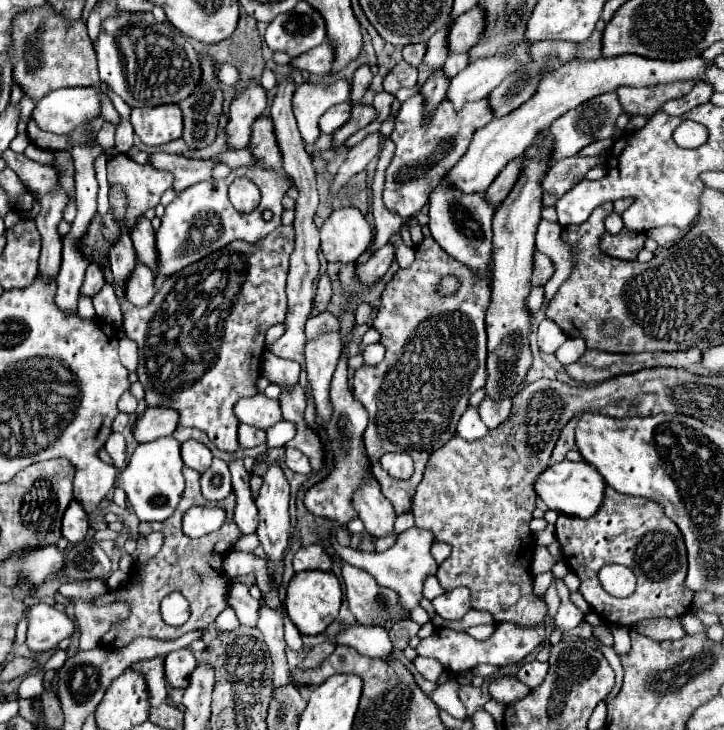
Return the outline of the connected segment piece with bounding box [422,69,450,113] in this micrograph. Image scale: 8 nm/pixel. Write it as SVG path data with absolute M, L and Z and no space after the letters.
M442 69L434 71L434 73L428 77L428 81L426 81L424 87L422 87L424 97L430 101L430 103L428 103L428 113L432 113L432 109L434 109L436 105L440 105L440 101L444 99L444 95L446 95L446 91L448 91L448 85L450 85L450 79L448 79L448 75L446 75Z

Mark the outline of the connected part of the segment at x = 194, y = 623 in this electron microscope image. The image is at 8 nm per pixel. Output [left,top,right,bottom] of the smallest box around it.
[96,467,242,648]

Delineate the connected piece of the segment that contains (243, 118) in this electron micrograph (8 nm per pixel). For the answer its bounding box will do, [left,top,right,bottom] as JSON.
[224,83,266,151]

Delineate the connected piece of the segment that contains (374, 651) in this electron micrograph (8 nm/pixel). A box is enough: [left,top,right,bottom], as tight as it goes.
[336,625,392,659]

